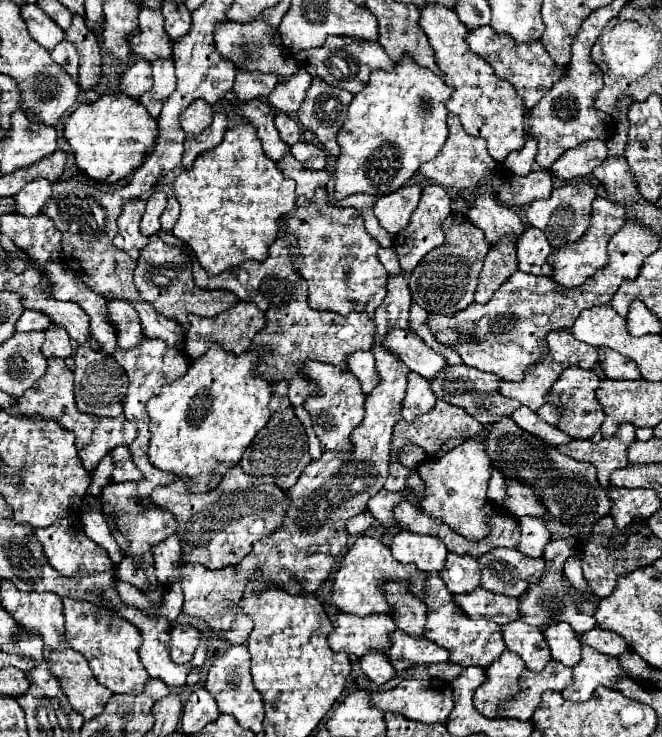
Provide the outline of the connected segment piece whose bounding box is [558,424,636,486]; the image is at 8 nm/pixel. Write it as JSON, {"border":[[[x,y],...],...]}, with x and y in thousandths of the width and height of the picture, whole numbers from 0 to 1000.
{"border":[[[940,575],[934,589],[909,597],[906,602],[897,602],[891,597],[867,597],[861,602],[843,605],[843,611],[867,624],[882,624],[900,632],[903,638],[903,651],[909,659],[918,657],[921,643],[931,635],[946,635],[949,632],[949,602],[958,597],[958,578],[955,575]]]}

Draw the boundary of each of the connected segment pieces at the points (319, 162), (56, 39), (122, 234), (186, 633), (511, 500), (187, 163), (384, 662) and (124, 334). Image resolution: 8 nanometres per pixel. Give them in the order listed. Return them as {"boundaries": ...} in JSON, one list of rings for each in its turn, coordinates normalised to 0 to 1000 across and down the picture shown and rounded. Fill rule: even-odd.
{"boundaries":[[[[447,193],[441,198],[441,212],[447,212],[465,231],[489,231],[492,228],[492,209],[471,193]]],[[[42,5],[33,11],[33,24],[45,41],[45,49],[69,68],[79,68],[97,54],[97,43],[54,8]]],[[[199,269],[187,277],[184,290],[178,293],[178,320],[172,323],[172,334],[193,342],[202,353],[208,353],[211,339],[224,331],[224,320],[218,320],[208,307],[218,280],[221,274],[215,269]]],[[[287,847],[260,849],[257,855],[257,893],[266,901],[284,901],[290,896],[290,887],[302,871],[302,855]]],[[[767,654],[767,676],[764,676],[764,692],[779,700],[822,700],[822,689],[816,681],[810,681],[810,670],[804,670],[801,659]]],[[[326,152],[320,160],[320,168],[308,179],[293,182],[293,185],[281,182],[281,190],[278,190],[281,204],[278,204],[275,225],[290,228],[290,220],[296,217],[299,209],[320,204],[338,187],[341,174],[344,174],[344,152]]],[[[559,882],[544,893],[547,912],[568,928],[580,928],[598,917],[598,909],[592,898],[586,898],[586,890],[577,882]]],[[[166,407],[163,412],[166,431],[175,437],[178,448],[178,469],[187,475],[205,472],[218,461],[218,450],[211,442],[211,429],[205,426],[202,415],[196,410],[181,410],[181,407]]]]}

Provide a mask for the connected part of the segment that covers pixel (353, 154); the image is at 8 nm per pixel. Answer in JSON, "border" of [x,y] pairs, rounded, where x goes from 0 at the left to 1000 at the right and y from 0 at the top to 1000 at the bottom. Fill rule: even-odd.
{"border":[[[607,73],[589,98],[565,95],[550,122],[529,138],[523,166],[511,179],[514,212],[505,233],[505,266],[514,271],[538,261],[595,261],[637,220],[659,214],[677,187],[677,149],[671,141],[683,122],[662,100],[637,92],[616,73]]]}

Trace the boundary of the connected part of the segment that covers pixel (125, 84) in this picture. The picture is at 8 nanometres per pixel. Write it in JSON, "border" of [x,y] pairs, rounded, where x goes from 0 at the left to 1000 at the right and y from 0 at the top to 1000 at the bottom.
{"border":[[[218,79],[205,81],[205,87],[199,87],[181,109],[181,122],[199,133],[208,133],[211,128],[224,125],[230,119],[233,109],[230,109],[230,87]]]}

